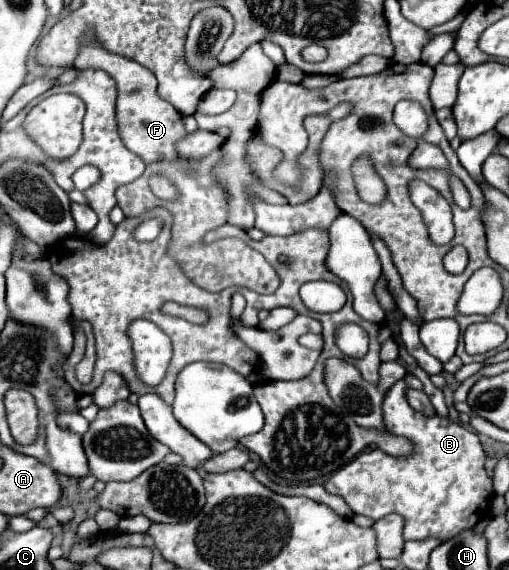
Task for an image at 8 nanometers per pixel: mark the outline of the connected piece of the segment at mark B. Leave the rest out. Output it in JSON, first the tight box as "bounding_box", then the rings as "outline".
{"bounding_box":[325,379,493,540],"outline":[[[401,379],[387,392],[382,406],[384,422],[389,432],[411,440],[415,452],[405,458],[385,454],[383,450],[361,452],[355,460],[351,460],[347,466],[337,470],[325,482],[325,490],[329,494],[341,496],[355,514],[363,514],[373,520],[393,512],[401,514],[405,518],[405,530],[403,530],[405,540],[423,540],[429,536],[439,540],[449,540],[457,536],[461,530],[473,528],[489,512],[489,498],[493,496],[493,484],[485,472],[485,452],[479,442],[479,436],[469,428],[465,428],[463,424],[453,422],[451,418],[443,418],[439,414],[425,416],[413,410],[405,400],[405,390],[407,384]]]}

